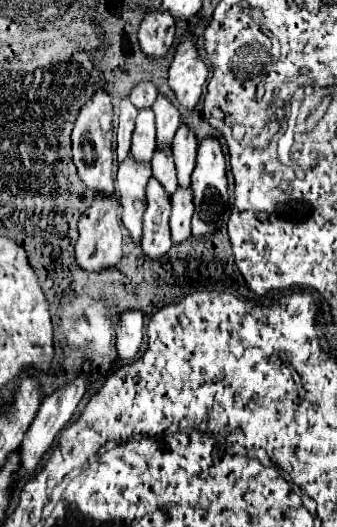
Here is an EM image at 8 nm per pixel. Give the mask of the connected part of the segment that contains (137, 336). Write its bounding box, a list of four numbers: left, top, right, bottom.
[116,311,144,361]

